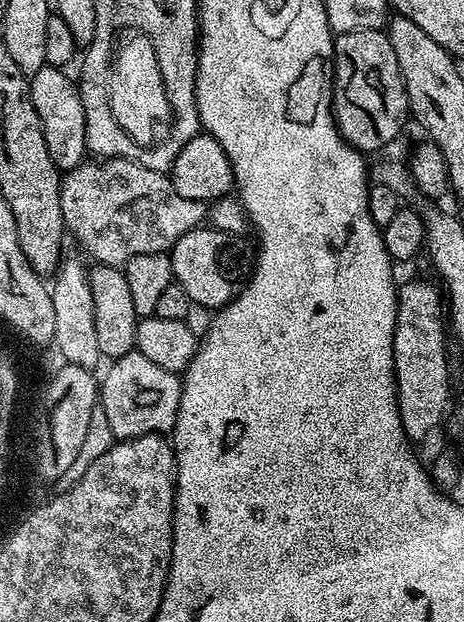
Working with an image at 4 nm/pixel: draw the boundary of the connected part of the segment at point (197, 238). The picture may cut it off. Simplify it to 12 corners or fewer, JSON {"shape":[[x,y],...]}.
{"shape":[[199,227],[168,254],[195,306],[217,311],[240,288],[238,249]]}

